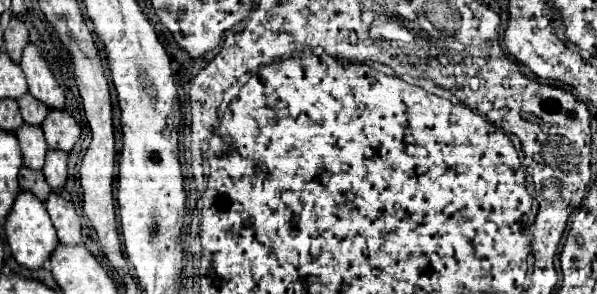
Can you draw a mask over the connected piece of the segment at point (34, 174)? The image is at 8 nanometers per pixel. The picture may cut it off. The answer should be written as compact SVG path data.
M26 166L20 168L20 188L34 192L42 202L48 198L48 192L50 192L50 186L48 186L42 170L26 168Z

